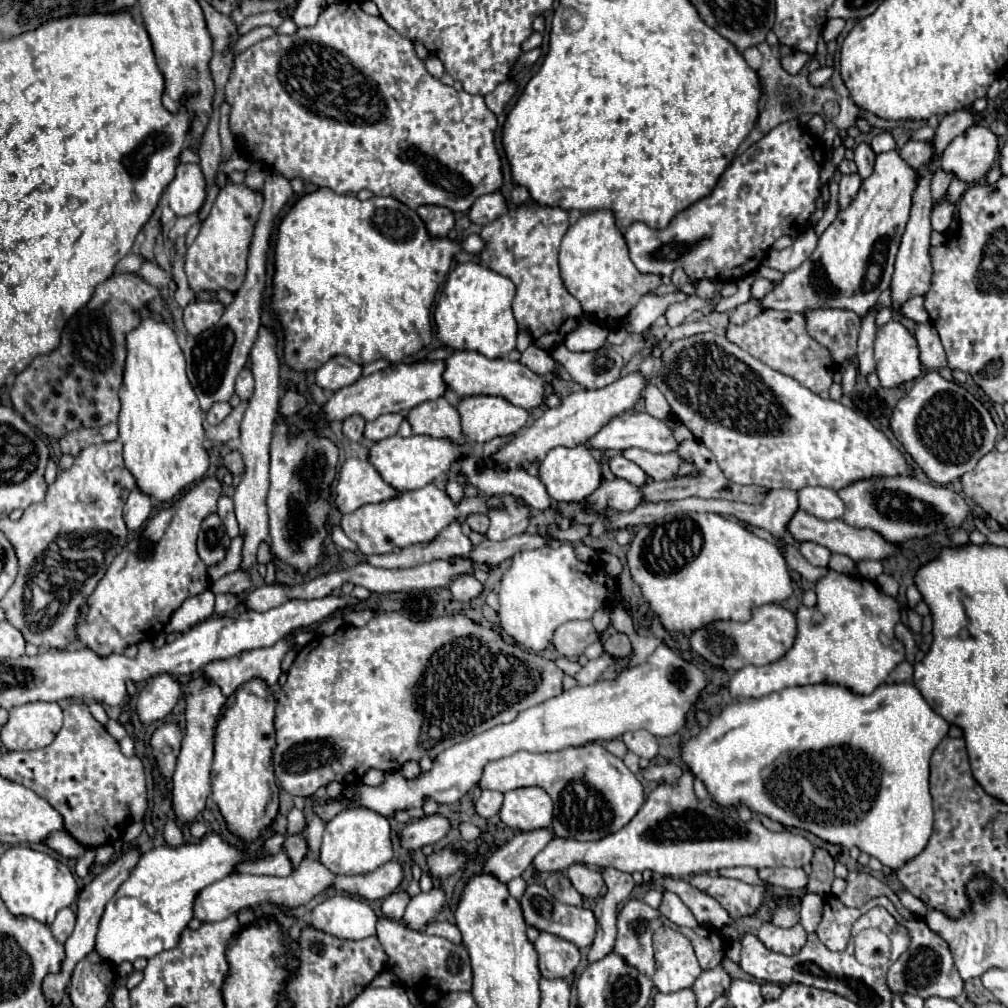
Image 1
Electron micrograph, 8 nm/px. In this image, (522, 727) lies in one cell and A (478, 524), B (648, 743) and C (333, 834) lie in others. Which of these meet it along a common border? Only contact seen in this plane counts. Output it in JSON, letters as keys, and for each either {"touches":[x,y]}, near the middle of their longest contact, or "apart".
{"A":"apart","B":{"touches":[645,729]},"C":{"touches":[372,810]}}

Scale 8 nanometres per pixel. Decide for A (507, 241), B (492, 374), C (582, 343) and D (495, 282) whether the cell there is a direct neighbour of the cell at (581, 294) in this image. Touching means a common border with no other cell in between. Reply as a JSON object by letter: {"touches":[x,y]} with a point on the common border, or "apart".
{"A":{"touches":[561,276]},"B":"apart","C":{"touches":[597,320]},"D":"apart"}

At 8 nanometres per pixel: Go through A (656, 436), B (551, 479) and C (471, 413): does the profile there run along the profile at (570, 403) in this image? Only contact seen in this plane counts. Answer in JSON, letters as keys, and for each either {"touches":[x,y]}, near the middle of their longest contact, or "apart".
{"A":{"touches":[606,423]},"B":{"touches":[560,445]},"C":{"touches":[522,427]}}

